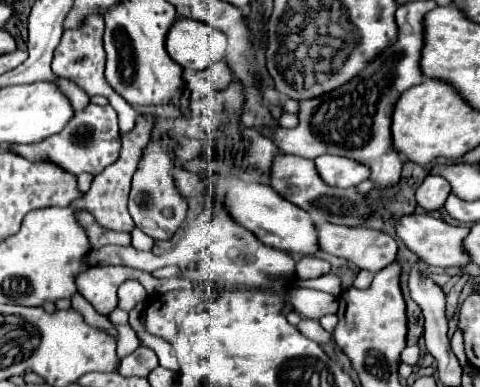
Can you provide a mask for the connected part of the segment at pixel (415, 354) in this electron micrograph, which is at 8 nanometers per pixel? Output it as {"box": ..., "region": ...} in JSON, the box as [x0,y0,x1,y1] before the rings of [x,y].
{"box":[400,345,420,365],"region":[[[414,345],[414,347],[406,347],[404,351],[402,351],[402,355],[400,355],[400,361],[402,363],[408,363],[408,365],[416,365],[418,363],[418,359],[420,359],[420,349]]]}

